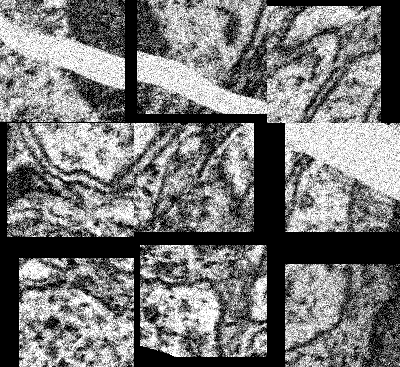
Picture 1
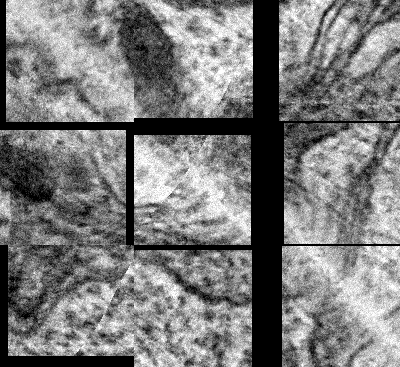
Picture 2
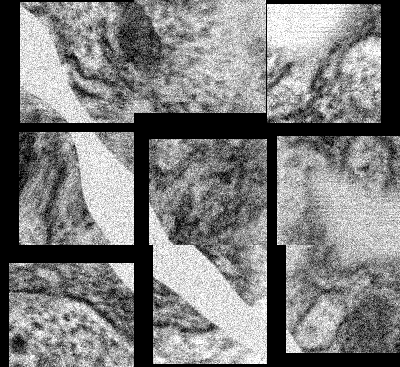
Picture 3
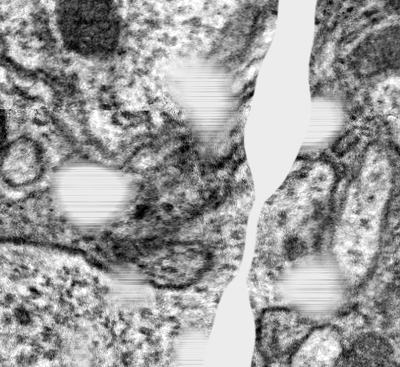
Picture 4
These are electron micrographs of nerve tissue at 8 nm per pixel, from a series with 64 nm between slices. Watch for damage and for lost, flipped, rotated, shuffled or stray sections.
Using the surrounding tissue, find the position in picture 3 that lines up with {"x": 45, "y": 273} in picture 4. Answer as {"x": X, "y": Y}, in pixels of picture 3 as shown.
{"x": 52, "y": 313}

